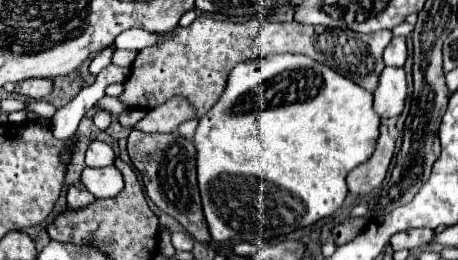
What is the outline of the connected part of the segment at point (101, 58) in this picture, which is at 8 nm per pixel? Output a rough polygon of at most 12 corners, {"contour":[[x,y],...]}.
{"contour":[[107,47],[91,61],[89,71],[97,75],[111,63],[115,47]]}

